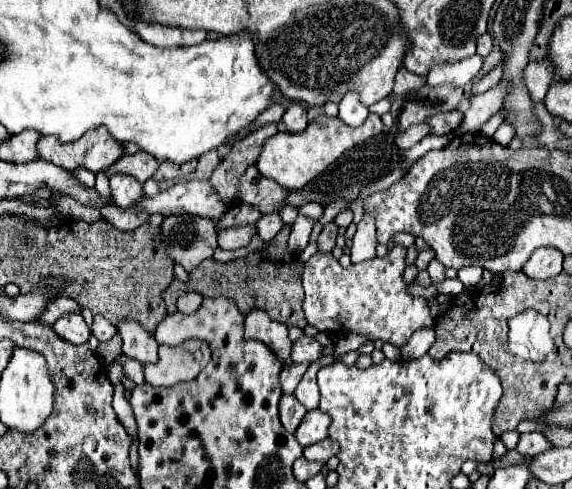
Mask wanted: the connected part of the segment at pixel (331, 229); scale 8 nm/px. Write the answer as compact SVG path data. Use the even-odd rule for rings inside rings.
M329 223L323 227L323 231L317 237L317 249L319 251L331 251L335 247L335 239L337 239L339 227L335 223Z

